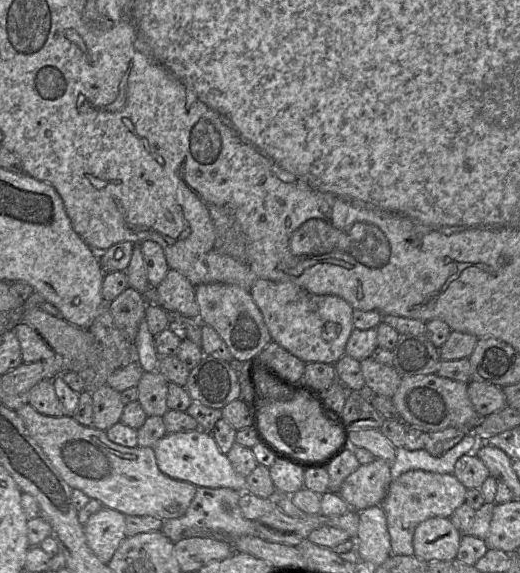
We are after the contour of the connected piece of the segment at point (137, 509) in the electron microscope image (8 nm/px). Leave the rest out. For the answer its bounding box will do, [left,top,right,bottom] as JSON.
[18,403,197,520]

